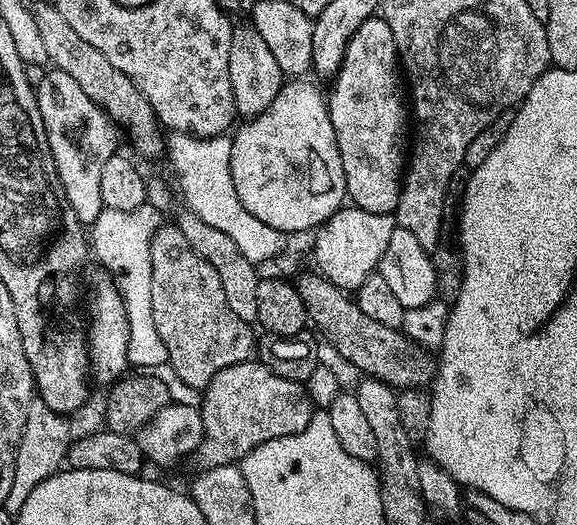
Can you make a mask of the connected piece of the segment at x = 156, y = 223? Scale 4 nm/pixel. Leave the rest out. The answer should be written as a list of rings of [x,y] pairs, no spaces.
[[[147,201],[140,209],[108,209],[103,207],[100,217],[88,227],[88,243],[92,255],[107,267],[109,278],[114,280],[118,292],[127,304],[150,302],[150,278],[152,277],[152,257],[150,246],[152,237],[163,226],[163,212]]]

